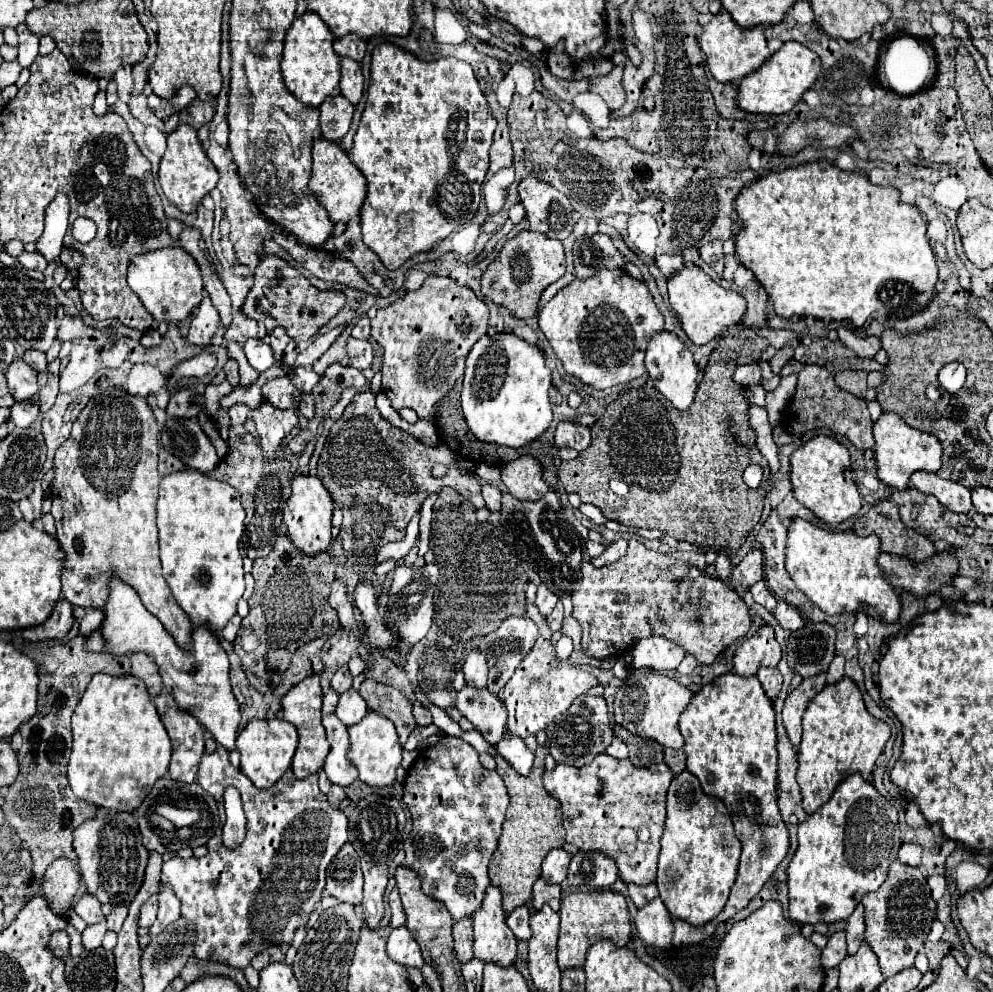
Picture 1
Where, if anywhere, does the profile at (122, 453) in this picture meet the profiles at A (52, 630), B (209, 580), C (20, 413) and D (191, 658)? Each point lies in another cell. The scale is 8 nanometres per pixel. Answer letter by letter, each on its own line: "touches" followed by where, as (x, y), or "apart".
A: touches (67, 600)
B: touches (160, 560)
C: apart
D: touches (147, 609)

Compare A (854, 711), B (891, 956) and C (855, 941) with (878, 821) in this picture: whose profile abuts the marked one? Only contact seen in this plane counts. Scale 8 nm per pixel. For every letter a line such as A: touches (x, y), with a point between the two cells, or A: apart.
A: touches (836, 787)
B: touches (881, 883)
C: touches (853, 911)

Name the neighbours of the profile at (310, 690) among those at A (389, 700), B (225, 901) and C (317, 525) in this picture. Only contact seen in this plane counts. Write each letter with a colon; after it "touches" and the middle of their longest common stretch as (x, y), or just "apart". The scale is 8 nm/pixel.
A: apart
B: touches (300, 778)
C: apart

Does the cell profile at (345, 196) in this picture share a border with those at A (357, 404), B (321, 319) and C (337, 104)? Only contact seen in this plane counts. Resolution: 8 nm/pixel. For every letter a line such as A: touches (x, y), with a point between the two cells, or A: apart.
A: apart
B: apart
C: touches (329, 139)

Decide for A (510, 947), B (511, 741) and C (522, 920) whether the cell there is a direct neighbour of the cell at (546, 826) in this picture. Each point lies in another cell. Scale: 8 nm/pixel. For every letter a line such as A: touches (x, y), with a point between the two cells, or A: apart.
A: touches (501, 897)
B: touches (514, 768)
C: touches (516, 907)

